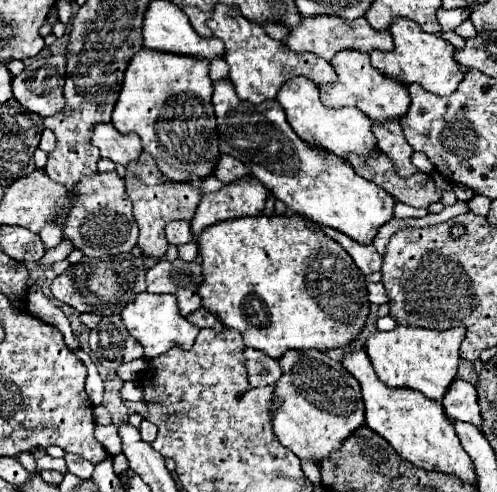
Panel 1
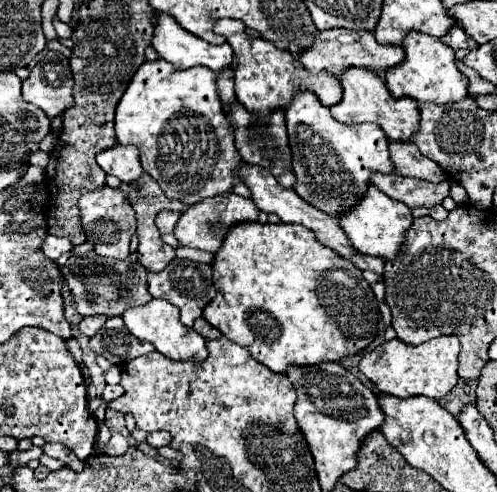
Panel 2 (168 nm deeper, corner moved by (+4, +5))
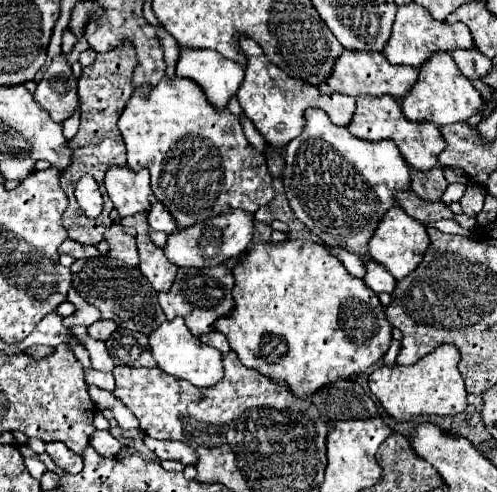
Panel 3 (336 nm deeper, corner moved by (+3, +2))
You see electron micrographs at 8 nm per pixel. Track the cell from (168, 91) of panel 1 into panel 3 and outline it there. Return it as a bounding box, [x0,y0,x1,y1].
[119,78,275,228]

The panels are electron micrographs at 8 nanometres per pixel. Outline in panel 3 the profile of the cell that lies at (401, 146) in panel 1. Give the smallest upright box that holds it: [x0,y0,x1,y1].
[411,168,447,202]

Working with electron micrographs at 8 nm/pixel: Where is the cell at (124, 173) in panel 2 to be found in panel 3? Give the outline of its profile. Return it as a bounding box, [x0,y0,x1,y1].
[105,168,155,218]

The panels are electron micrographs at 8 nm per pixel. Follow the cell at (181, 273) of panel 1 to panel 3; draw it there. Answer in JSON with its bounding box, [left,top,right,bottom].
[159,266,235,336]

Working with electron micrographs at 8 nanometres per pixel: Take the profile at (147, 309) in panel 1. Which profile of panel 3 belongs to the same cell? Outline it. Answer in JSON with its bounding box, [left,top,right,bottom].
[149,318,223,388]

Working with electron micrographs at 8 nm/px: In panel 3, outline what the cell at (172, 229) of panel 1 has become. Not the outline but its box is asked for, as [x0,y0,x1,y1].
[147,202,177,234]

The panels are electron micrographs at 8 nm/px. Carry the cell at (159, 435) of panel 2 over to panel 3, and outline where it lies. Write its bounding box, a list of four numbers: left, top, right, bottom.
[143,436,197,466]

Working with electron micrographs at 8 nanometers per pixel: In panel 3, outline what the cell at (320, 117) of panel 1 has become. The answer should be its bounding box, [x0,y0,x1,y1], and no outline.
[283,110,411,258]

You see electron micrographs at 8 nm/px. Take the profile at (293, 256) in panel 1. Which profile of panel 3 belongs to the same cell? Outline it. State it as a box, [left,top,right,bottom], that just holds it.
[215,240,393,398]

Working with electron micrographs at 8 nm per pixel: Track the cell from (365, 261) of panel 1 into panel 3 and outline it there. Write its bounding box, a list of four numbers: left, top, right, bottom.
[363,262,397,294]

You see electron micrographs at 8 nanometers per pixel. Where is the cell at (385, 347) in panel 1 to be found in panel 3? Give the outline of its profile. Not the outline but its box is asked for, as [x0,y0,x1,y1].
[369,346,467,422]

